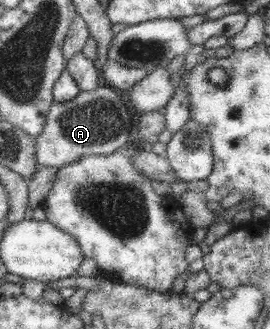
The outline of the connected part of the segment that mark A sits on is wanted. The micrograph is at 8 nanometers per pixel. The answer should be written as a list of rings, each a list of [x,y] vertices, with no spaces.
[[[98,84],[98,87],[92,91],[80,91],[74,98],[63,103],[53,102],[49,106],[44,126],[34,140],[37,169],[56,168],[58,170],[58,168],[71,164],[72,161],[79,160],[84,156],[114,153],[120,146],[128,144],[126,140],[128,140],[131,125],[130,108],[126,106],[126,98],[115,92],[114,88],[108,84]]]

